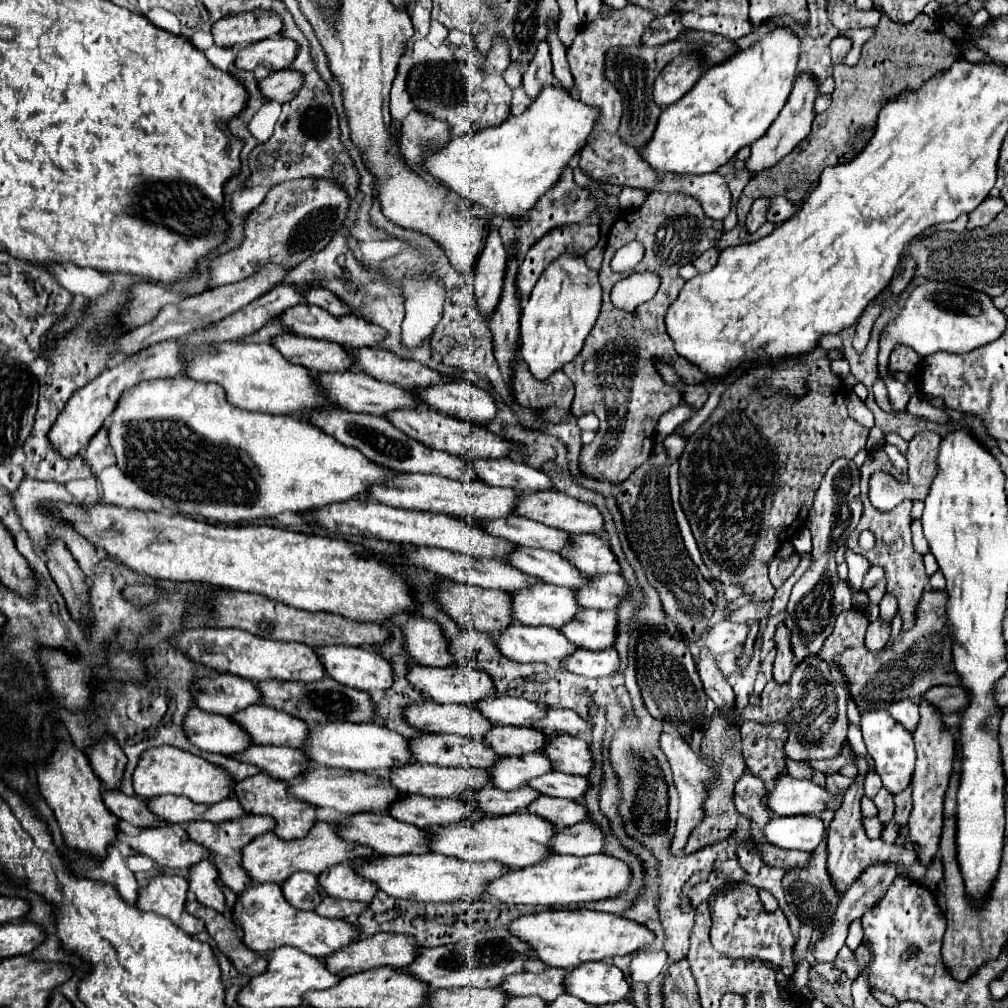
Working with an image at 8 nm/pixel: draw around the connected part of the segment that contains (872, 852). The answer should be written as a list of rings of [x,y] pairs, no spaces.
[[[857,775],[857,783],[853,783],[843,799],[843,807],[835,813],[829,829],[827,829],[827,869],[829,875],[839,889],[839,893],[845,893],[847,887],[865,871],[867,865],[877,863],[877,861],[895,861],[901,863],[906,868],[913,864],[919,864],[917,855],[912,849],[899,849],[897,845],[887,845],[881,839],[869,839],[865,833],[865,827],[861,823],[861,795],[863,795],[863,777]]]

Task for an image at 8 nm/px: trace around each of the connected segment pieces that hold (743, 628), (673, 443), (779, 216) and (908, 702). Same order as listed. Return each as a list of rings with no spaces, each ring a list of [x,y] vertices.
[[[725,619],[709,629],[705,645],[713,655],[729,653],[735,647],[743,645],[743,639],[747,639],[747,631],[749,631],[747,623],[733,623]]]
[[[671,433],[671,435],[663,441],[663,445],[665,445],[665,449],[667,449],[667,455],[669,455],[671,459],[677,459],[677,457],[683,453],[685,443],[687,443],[687,441],[685,441],[679,433]]]
[[[771,197],[769,201],[771,201],[771,205],[767,209],[769,223],[783,223],[783,221],[787,221],[787,217],[795,215],[793,203],[789,199],[785,199],[785,197]]]
[[[901,699],[899,703],[893,703],[887,709],[895,721],[899,721],[909,733],[915,733],[915,727],[919,723],[919,707],[913,699]]]

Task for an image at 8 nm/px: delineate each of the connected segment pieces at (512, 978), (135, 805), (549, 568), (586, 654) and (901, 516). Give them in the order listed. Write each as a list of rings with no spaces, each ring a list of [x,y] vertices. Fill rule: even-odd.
[[[557,967],[547,969],[545,973],[521,973],[521,975],[509,975],[503,983],[501,989],[513,997],[519,995],[539,995],[547,1003],[551,999],[557,999],[563,995],[563,975],[567,971],[559,971]]]
[[[103,793],[103,801],[107,805],[107,809],[137,827],[159,827],[163,825],[163,819],[155,819],[155,815],[151,815],[151,811],[147,811],[147,801],[139,799],[139,797],[127,797],[125,793]]]
[[[517,547],[515,555],[511,555],[507,563],[511,563],[513,567],[527,575],[539,577],[545,583],[563,585],[569,589],[583,587],[583,583],[587,583],[589,579],[581,571],[575,571],[575,567],[571,567],[571,561],[561,557],[559,553],[539,551],[533,547]]]
[[[581,647],[571,657],[565,659],[565,669],[583,677],[591,677],[591,679],[611,677],[621,671],[621,657],[613,649],[589,651]]]
[[[875,449],[875,451],[871,451],[867,455],[865,471],[867,471],[867,474],[864,474],[861,470],[860,483],[860,499],[863,503],[863,515],[859,524],[849,536],[847,547],[851,551],[863,555],[871,565],[883,565],[883,567],[887,567],[887,593],[893,595],[893,597],[897,597],[899,613],[901,613],[901,619],[903,619],[903,627],[911,627],[911,619],[915,619],[915,607],[919,607],[919,599],[923,597],[925,585],[929,583],[929,575],[927,575],[925,565],[923,565],[923,555],[913,549],[913,541],[911,541],[911,507],[913,507],[913,503],[911,501],[903,501],[895,509],[891,509],[887,513],[881,513],[881,511],[878,511],[871,505],[868,498],[869,479],[875,471],[887,471],[887,473],[891,473],[899,481],[907,481],[907,475],[903,475],[901,471],[897,471],[891,465],[891,461],[885,457],[885,451],[883,449]],[[863,530],[870,530],[877,535],[877,547],[873,551],[859,549],[858,537]]]

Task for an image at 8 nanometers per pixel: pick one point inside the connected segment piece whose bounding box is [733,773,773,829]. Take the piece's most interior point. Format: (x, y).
(748, 798)

